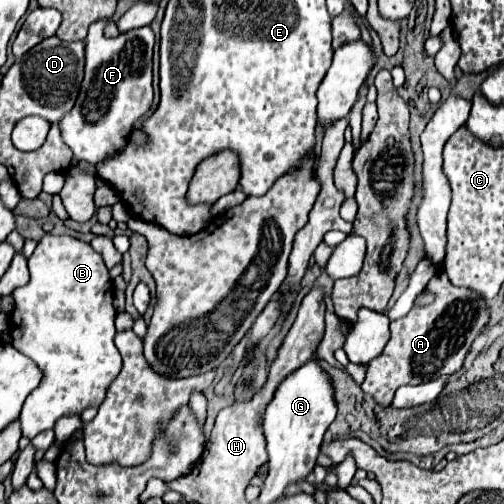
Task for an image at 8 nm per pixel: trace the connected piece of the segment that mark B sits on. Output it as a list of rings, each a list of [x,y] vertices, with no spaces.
[[[45,234],[45,236],[41,238],[41,242],[37,244],[33,256],[29,258],[29,274],[31,274],[29,284],[27,284],[27,286],[21,286],[21,288],[17,288],[17,290],[13,292],[13,298],[15,298],[17,308],[15,308],[15,312],[9,316],[9,330],[11,330],[11,336],[13,336],[13,346],[15,346],[21,354],[29,356],[29,358],[39,366],[39,370],[43,372],[43,380],[41,380],[39,388],[35,388],[35,392],[31,392],[31,394],[27,396],[27,400],[25,400],[25,404],[23,404],[23,410],[21,410],[21,416],[19,416],[23,436],[29,438],[29,440],[33,440],[33,438],[35,438],[39,432],[43,432],[45,428],[53,428],[55,422],[57,422],[61,416],[81,414],[87,406],[95,406],[95,408],[97,408],[97,406],[103,402],[103,398],[105,398],[107,386],[115,380],[115,376],[117,376],[119,370],[121,370],[121,354],[119,354],[119,350],[117,350],[115,344],[113,344],[113,336],[115,336],[115,332],[117,332],[117,330],[115,330],[115,324],[113,324],[117,312],[115,312],[115,308],[113,308],[113,304],[111,304],[111,302],[113,302],[113,284],[111,284],[111,280],[109,280],[109,274],[107,274],[107,268],[105,268],[101,256],[99,256],[89,244],[85,244],[85,242],[77,240],[77,238],[71,238],[71,236]]]

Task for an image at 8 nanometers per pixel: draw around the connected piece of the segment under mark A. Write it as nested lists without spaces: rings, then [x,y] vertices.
[[[439,270],[427,284],[427,292],[435,298],[431,304],[415,304],[407,316],[391,322],[391,338],[383,354],[371,360],[365,380],[361,384],[363,392],[371,394],[381,406],[391,406],[395,390],[403,384],[417,384],[423,380],[451,376],[455,374],[471,350],[473,340],[489,322],[489,308],[471,288],[457,288],[447,280],[447,274]]]

